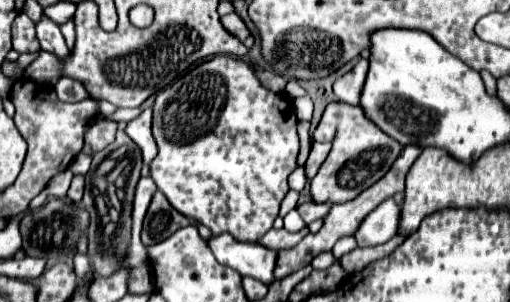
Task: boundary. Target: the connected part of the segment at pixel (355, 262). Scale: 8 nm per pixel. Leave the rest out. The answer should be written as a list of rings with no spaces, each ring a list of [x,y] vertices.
[[[395,235],[384,245],[376,247],[356,248],[339,259],[344,270],[351,275],[364,269],[369,263],[390,255],[405,240],[400,235]]]

